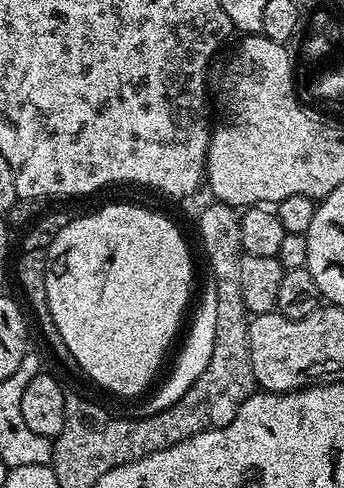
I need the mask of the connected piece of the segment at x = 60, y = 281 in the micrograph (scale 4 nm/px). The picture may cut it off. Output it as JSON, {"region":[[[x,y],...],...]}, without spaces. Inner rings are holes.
{"region":[[[112,203],[109,207],[100,207],[81,219],[69,218],[68,224],[54,237],[54,241],[46,248],[48,268],[46,269],[46,297],[50,305],[50,317],[68,348],[68,355],[94,382],[116,395],[140,395],[153,386],[152,378],[156,370],[164,363],[164,354],[180,327],[180,318],[184,310],[189,310],[188,294],[192,291],[192,255],[188,252],[188,243],[184,235],[164,215],[151,211],[148,207],[135,207],[132,203]]]}

